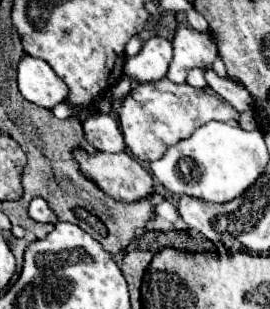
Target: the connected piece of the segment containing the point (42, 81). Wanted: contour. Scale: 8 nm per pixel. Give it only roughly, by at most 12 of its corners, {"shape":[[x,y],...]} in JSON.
{"shape":[[29,54],[17,66],[21,96],[53,108],[67,86],[45,60]]}

